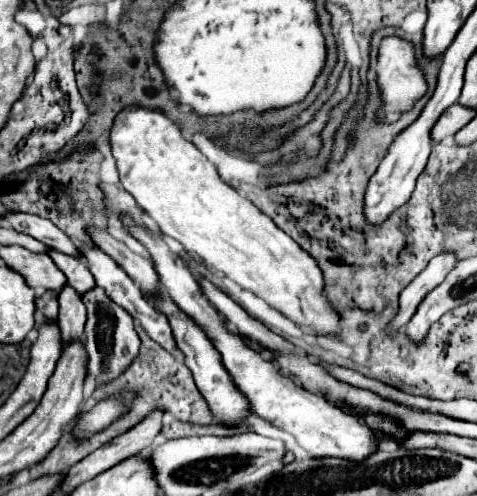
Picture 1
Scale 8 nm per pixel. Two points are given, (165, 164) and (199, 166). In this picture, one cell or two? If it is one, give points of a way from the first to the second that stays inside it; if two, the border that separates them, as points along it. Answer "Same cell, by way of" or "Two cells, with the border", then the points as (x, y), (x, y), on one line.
Same cell, by way of (196, 173)

